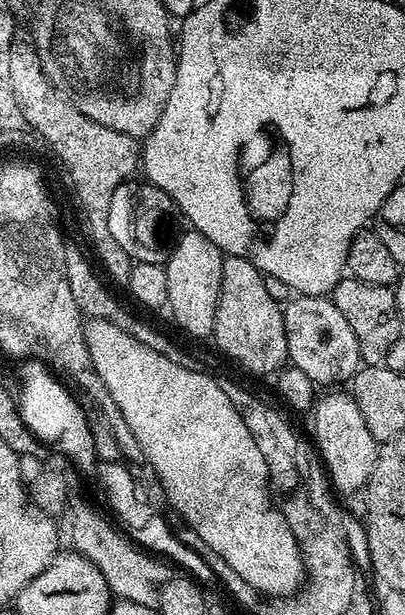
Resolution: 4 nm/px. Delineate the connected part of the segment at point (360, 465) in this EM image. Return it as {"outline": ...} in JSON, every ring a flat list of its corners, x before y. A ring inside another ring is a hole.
{"outline":[[340,391,324,392,317,397,311,411,312,430,316,433,314,445,319,451,320,461,327,471,331,487,337,495,347,496,368,484,374,472,378,443,366,428,358,404,351,393],[332,393,333,394,328,394]]}

